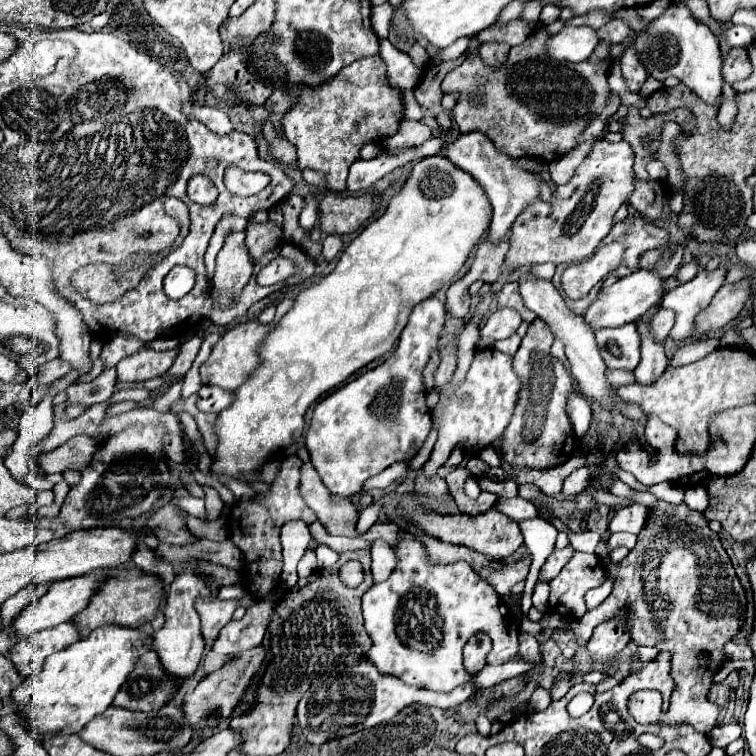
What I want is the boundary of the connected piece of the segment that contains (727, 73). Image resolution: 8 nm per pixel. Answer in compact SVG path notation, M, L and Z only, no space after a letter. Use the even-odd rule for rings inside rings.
M733 48L731 54L723 54L723 78L733 84L750 76L750 64L745 48Z

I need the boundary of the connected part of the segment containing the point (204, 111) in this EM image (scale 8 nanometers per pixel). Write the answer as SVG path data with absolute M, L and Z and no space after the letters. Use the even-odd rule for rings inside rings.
M183 106L183 112L189 112L189 118L197 118L203 122L211 132L223 136L233 132L233 124L229 120L229 114L223 108L211 108L211 106Z

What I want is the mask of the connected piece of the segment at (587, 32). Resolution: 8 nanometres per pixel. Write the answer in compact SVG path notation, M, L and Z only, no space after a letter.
M563 26L561 32L547 38L547 54L555 60L565 62L583 62L591 56L595 46L599 44L597 32L589 26Z

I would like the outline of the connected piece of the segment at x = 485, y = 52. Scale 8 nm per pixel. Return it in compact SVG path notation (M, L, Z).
M487 42L479 48L481 60L491 68L499 68L507 60L507 54L509 54L509 46L503 42Z

